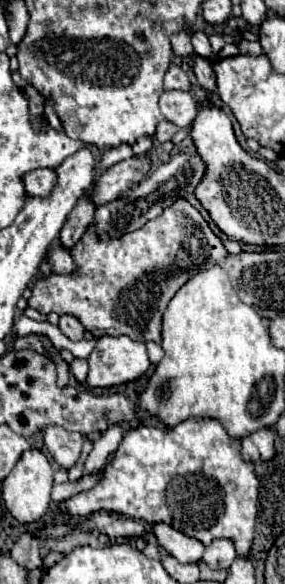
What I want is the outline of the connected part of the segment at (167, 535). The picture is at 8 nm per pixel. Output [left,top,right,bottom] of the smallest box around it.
[153,522,205,564]

